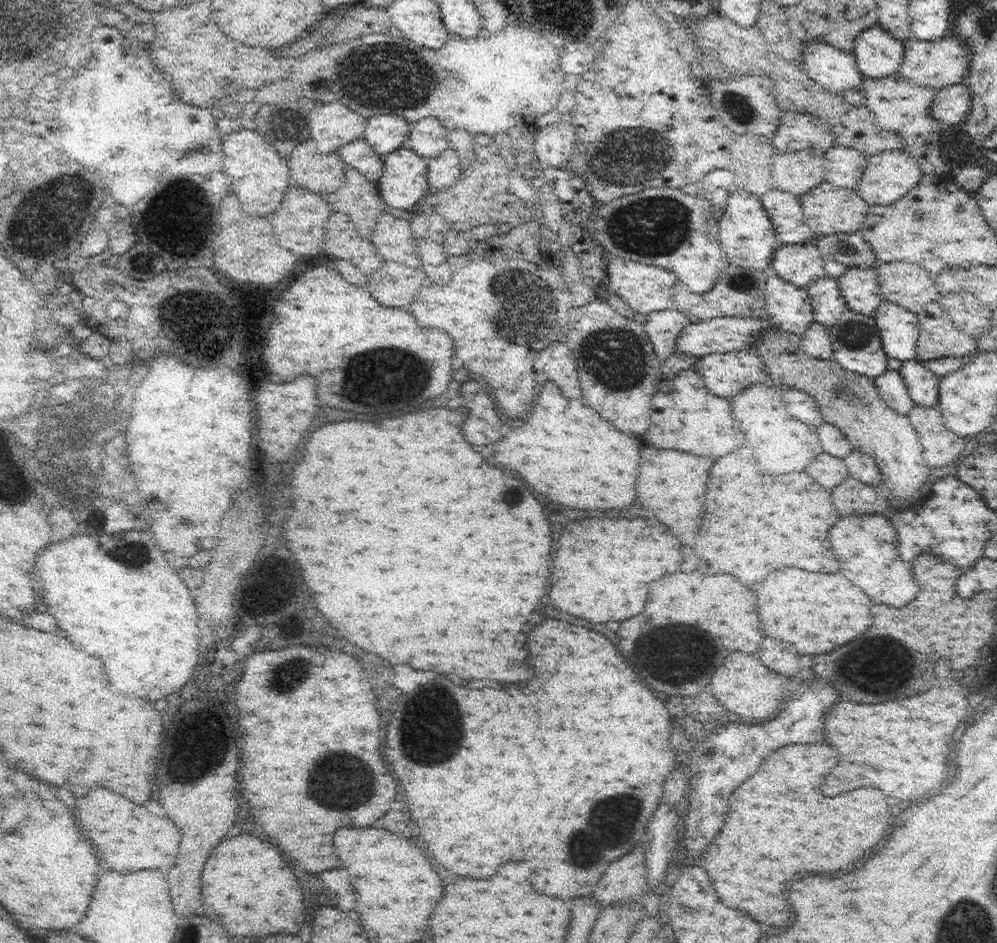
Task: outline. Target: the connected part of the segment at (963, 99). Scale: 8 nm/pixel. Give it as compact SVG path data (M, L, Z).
M965 82L944 88L930 106L930 114L941 125L964 124L970 110L970 96Z

